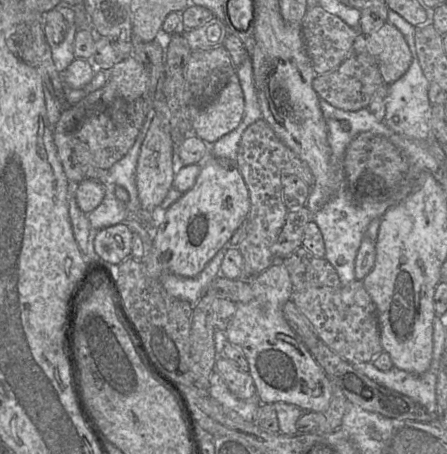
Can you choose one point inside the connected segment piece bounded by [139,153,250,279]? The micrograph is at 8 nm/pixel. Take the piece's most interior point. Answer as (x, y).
(195, 227)

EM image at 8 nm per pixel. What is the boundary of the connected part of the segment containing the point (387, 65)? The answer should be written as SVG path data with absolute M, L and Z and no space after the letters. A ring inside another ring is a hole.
M388 21L366 36L366 45L386 84L397 81L409 69L412 62L409 46L403 34Z

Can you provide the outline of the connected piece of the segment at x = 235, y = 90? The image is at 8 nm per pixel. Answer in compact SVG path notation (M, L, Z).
M235 73L219 95L199 110L192 120L192 133L212 145L239 126L243 112L244 96Z

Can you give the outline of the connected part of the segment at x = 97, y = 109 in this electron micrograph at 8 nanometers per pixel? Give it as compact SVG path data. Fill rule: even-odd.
M109 82L78 103L65 106L54 126L53 139L68 180L80 184L85 179L97 180L103 177L132 148L149 113L150 104L146 98L127 99Z

